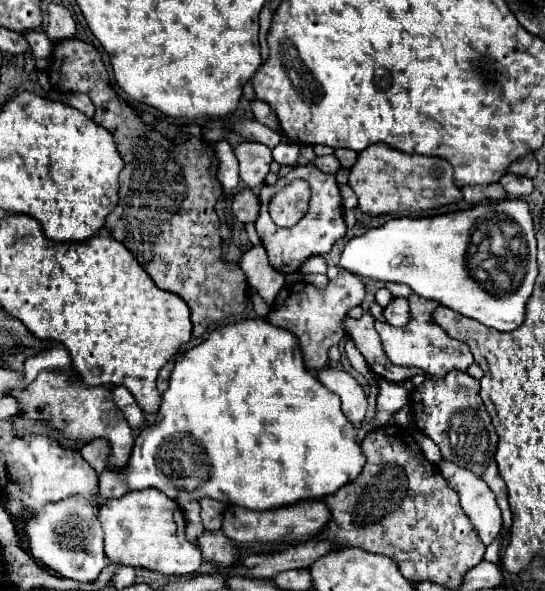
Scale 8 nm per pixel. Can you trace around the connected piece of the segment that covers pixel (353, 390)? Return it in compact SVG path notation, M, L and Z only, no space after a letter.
M334 367L320 369L318 379L332 393L340 395L342 411L344 411L346 419L354 425L360 425L366 415L366 393L364 393L362 385L350 373L342 371L342 369L334 369Z

